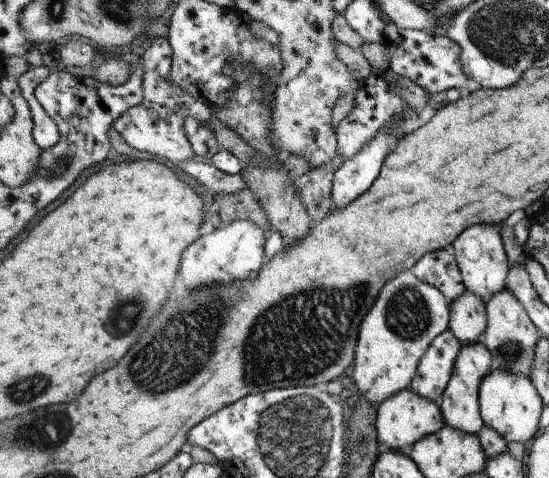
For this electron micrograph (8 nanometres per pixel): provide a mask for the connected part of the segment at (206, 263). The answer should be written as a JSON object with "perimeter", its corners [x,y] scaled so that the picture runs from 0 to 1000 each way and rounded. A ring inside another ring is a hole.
{"perimeter":[[[428,460],[415,469],[403,464],[395,479],[381,479],[352,513],[341,517],[341,533],[333,533],[333,596],[348,600],[348,609],[362,600],[384,600],[392,592],[406,596],[413,592],[443,592],[468,584],[477,571],[479,508],[483,508],[483,483],[454,460]]]}

